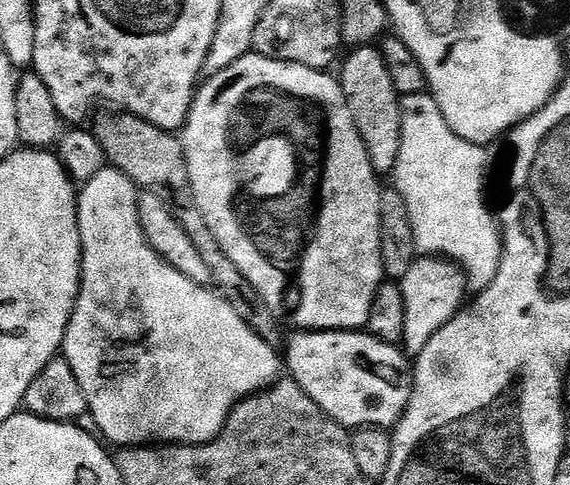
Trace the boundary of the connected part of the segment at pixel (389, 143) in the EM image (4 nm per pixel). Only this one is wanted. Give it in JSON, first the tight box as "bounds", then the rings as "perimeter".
{"bounds":[337,45,401,175],"perimeter":[[[374,45],[354,47],[348,54],[351,55],[342,59],[343,71],[338,71],[337,77],[349,104],[349,116],[357,124],[365,152],[369,152],[369,164],[373,164],[376,174],[390,175],[401,152],[401,95],[396,92],[393,76]]]}

